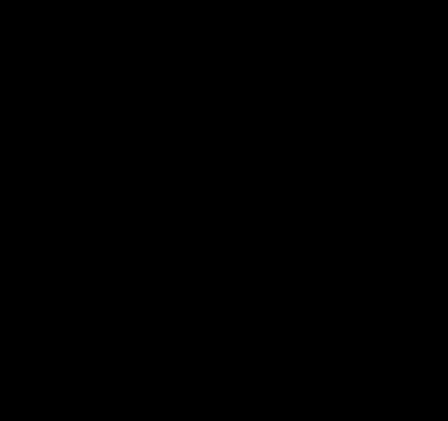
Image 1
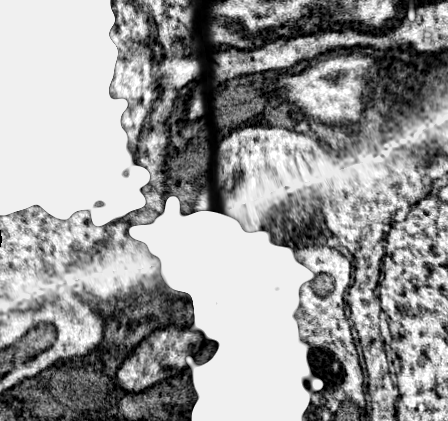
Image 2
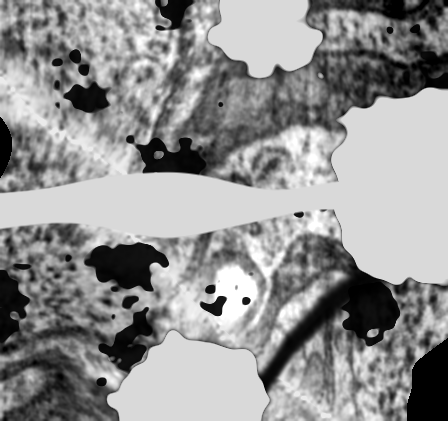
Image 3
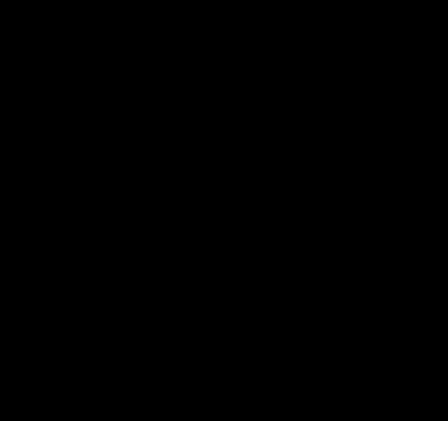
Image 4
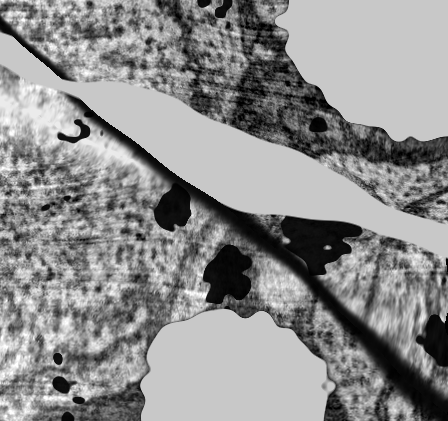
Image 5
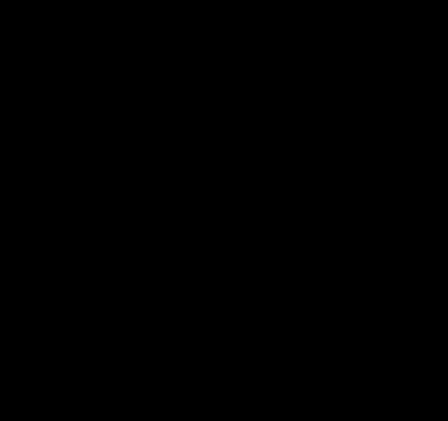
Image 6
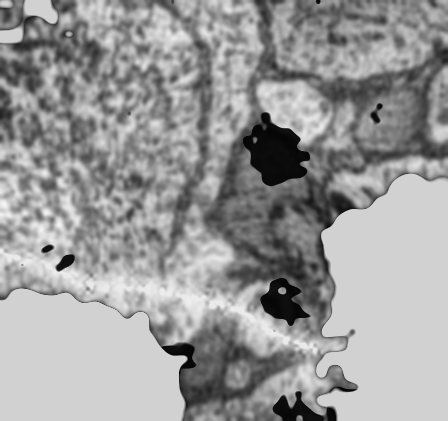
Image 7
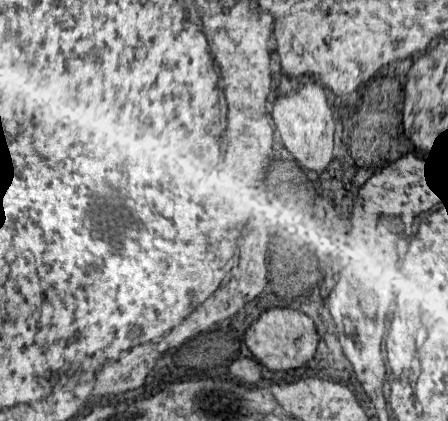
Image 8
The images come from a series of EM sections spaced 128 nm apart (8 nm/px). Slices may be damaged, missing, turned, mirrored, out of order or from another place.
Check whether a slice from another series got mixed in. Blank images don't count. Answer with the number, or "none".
none

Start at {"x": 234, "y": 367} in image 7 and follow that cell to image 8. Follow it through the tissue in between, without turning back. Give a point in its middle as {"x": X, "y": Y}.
{"x": 245, "y": 369}

